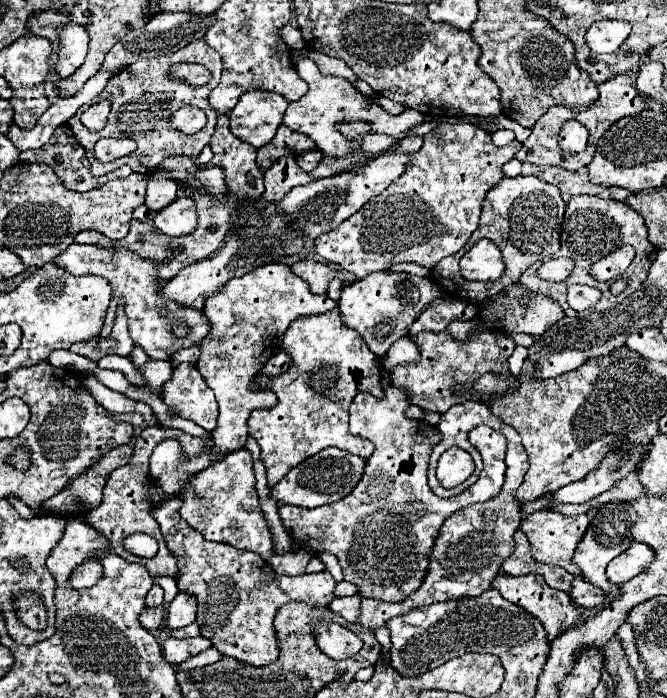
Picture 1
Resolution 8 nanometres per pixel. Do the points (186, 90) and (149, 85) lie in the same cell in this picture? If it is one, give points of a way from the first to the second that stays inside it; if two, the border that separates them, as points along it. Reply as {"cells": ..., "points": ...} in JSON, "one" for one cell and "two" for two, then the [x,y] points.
{"cells":"one","points":[[169,87]]}

